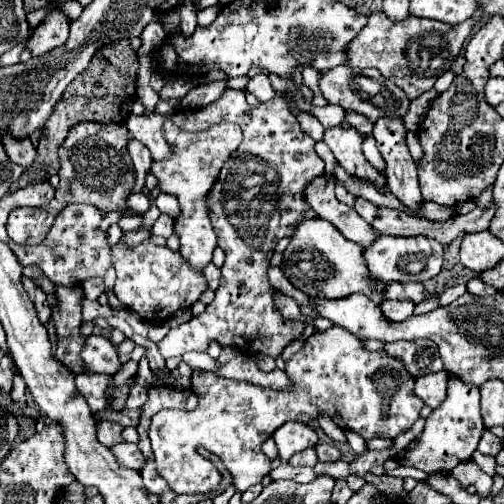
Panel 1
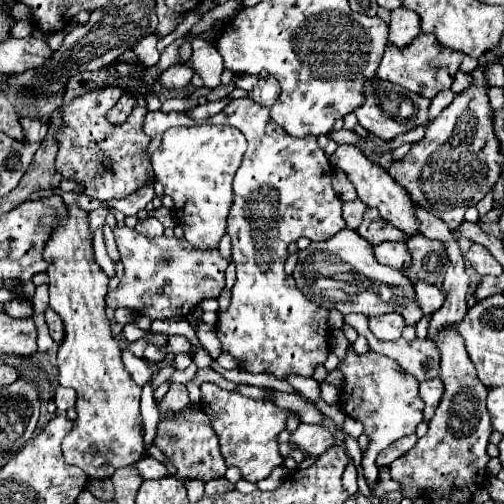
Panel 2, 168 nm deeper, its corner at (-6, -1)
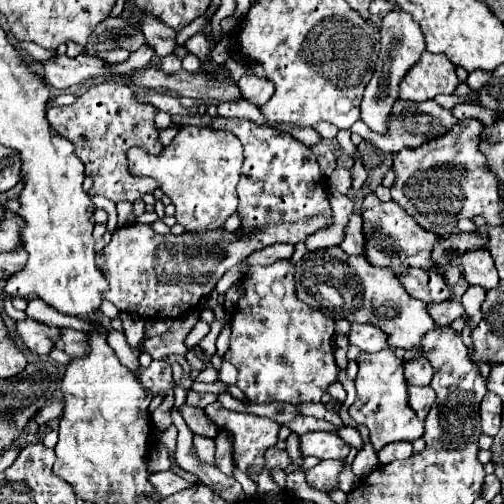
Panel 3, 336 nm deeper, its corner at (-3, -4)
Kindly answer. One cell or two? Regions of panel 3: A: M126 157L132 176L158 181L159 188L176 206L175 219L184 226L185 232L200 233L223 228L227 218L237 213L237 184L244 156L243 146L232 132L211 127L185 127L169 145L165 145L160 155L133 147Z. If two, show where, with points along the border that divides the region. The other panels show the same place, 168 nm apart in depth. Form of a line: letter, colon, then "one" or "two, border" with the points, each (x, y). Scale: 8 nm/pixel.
A: one

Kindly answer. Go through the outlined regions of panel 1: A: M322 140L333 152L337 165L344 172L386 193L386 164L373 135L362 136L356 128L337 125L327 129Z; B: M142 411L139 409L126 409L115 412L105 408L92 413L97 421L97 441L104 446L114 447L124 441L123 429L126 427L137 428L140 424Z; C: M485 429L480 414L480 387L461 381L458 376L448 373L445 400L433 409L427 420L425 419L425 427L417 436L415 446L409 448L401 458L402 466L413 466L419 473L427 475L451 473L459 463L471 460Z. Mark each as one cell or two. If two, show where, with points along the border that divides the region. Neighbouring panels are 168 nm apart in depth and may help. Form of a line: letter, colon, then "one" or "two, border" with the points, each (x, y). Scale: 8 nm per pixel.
A: two, border (364, 136), (360, 145), (364, 157), (384, 173)
B: two, border (97, 421), (99, 419), (108, 419), (116, 421), (124, 427)
C: one

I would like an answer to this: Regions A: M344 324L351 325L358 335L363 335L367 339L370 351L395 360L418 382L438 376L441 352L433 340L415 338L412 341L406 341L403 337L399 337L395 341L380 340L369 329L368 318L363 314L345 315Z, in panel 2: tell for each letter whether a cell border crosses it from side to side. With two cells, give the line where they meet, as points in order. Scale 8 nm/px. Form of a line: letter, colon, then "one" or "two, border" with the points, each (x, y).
A: one

